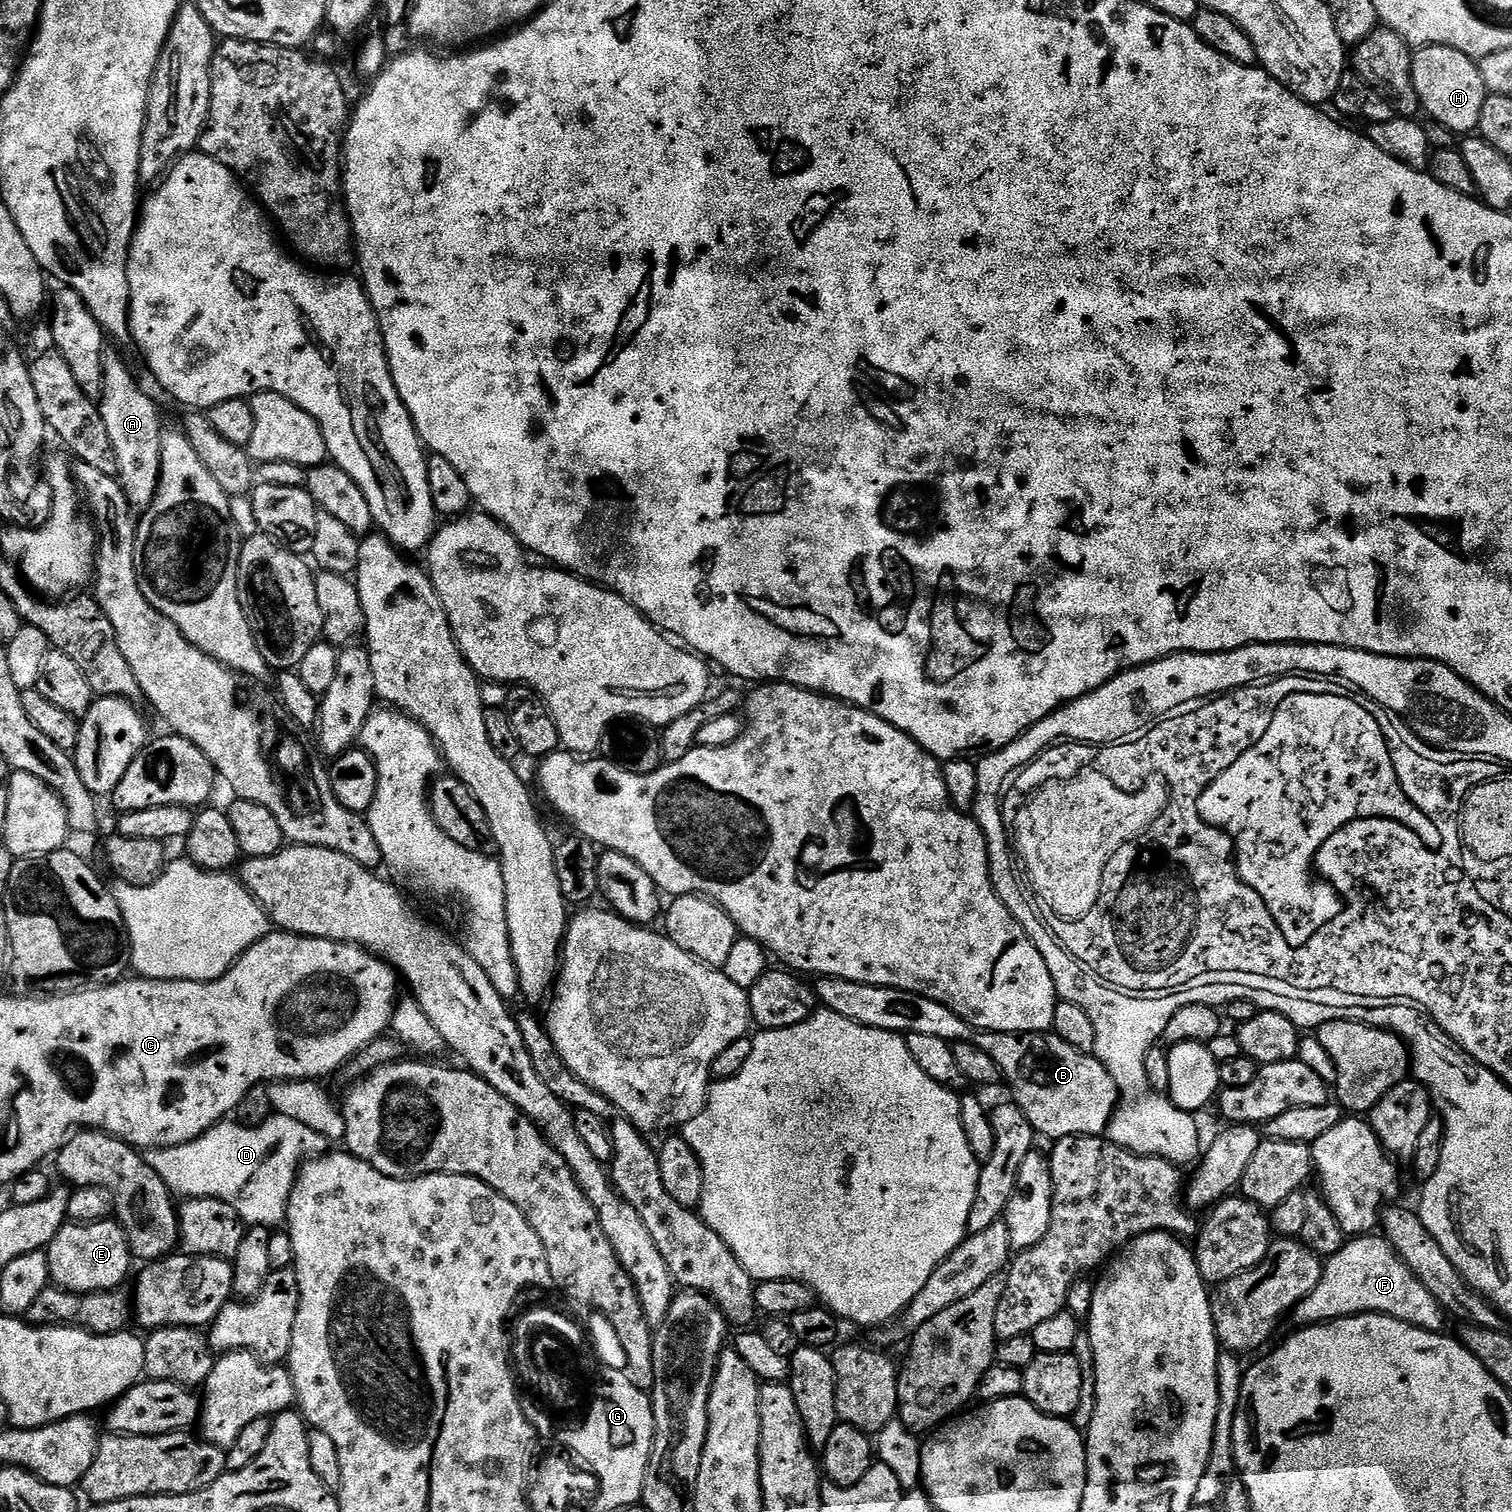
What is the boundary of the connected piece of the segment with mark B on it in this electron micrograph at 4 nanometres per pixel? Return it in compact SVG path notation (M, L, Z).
M833 976L819 977L814 987L817 1001L827 1011L842 1014L842 1018L850 1018L850 1022L858 1022L858 1026L901 1034L927 1034L949 1042L970 1041L974 1046L978 1046L978 1050L986 1050L986 1054L990 1054L990 1058L998 1062L998 1070L1003 1083L1005 1085L1008 1083L1008 1088L1012 1091L1011 1099L1020 1107L1022 1114L1026 1114L1032 1131L1040 1136L1049 1136L1055 1142L1063 1136L1099 1136L1107 1133L1108 1123L1118 1107L1118 1093L1114 1078L1095 1055L1074 1050L1074 1046L1067 1044L1061 1036L1048 1032L974 1031L971 1024L958 1018L954 1010L942 1006L942 1002L934 1002L934 998L926 998L922 994L914 994L897 988L859 984Z

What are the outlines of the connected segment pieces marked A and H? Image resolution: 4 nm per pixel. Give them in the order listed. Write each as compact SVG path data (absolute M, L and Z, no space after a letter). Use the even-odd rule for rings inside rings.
M105 347L102 354L102 390L98 397L103 435L114 461L114 472L124 489L129 509L143 510L154 502L160 481L160 408L140 389L132 368L120 357L121 349Z
M1430 44L1413 55L1412 77L1421 109L1428 111L1435 123L1457 134L1472 134L1479 129L1482 106L1490 93L1484 86L1477 61L1450 46Z

